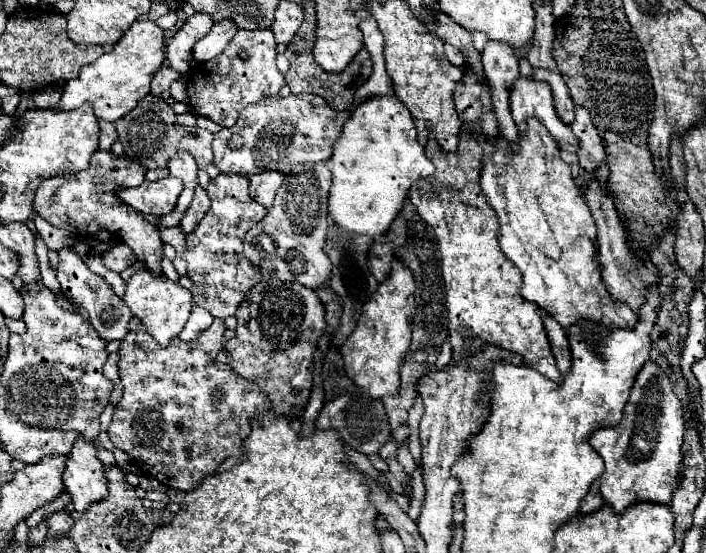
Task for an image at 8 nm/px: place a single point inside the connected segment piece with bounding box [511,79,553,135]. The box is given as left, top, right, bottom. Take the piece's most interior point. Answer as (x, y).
(525, 93)

